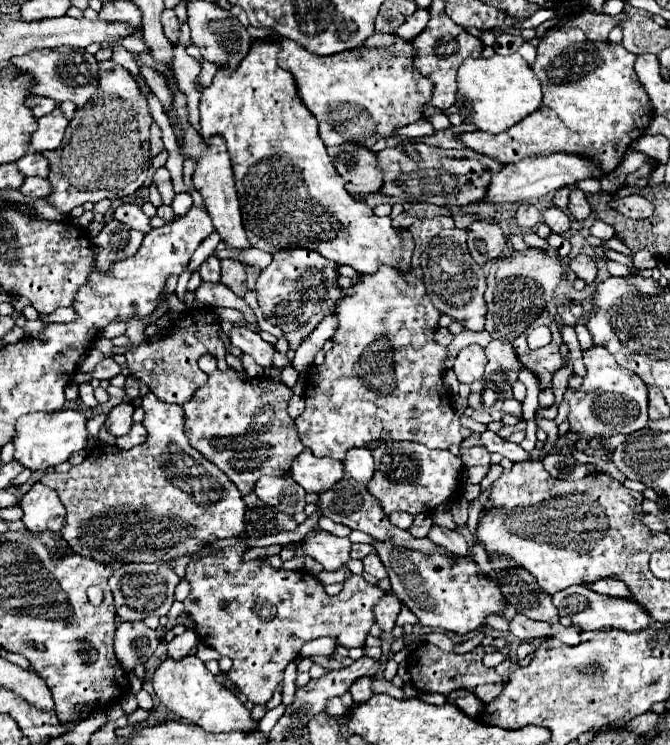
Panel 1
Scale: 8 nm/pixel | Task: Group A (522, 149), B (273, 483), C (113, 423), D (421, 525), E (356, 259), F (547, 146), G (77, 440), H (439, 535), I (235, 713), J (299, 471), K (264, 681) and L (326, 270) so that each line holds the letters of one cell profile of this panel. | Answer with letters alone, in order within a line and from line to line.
A F
B
C
D
E
G
H
I
J
K
L

